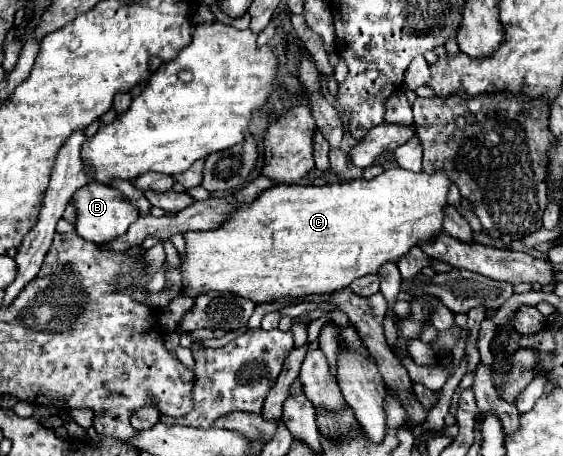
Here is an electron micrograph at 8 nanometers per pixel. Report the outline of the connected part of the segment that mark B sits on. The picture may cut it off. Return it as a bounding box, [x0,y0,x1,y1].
[73,182,139,244]

